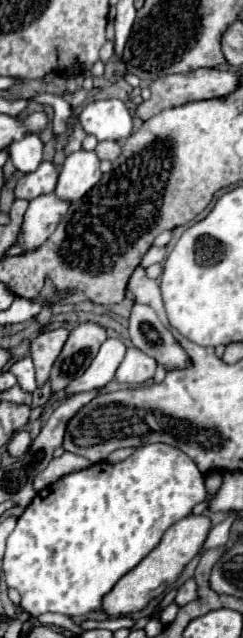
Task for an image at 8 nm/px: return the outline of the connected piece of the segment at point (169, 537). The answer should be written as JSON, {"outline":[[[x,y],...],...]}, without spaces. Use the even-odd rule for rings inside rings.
{"outline":[[[188,515],[188,517],[180,519],[178,523],[174,523],[162,535],[162,541],[130,573],[126,573],[114,585],[114,589],[110,589],[110,593],[106,593],[106,597],[102,597],[102,611],[106,615],[118,617],[118,615],[130,615],[130,613],[144,609],[152,597],[160,595],[166,587],[170,587],[178,579],[178,575],[182,573],[186,563],[202,549],[208,531],[210,531],[210,519],[206,515]]]}

